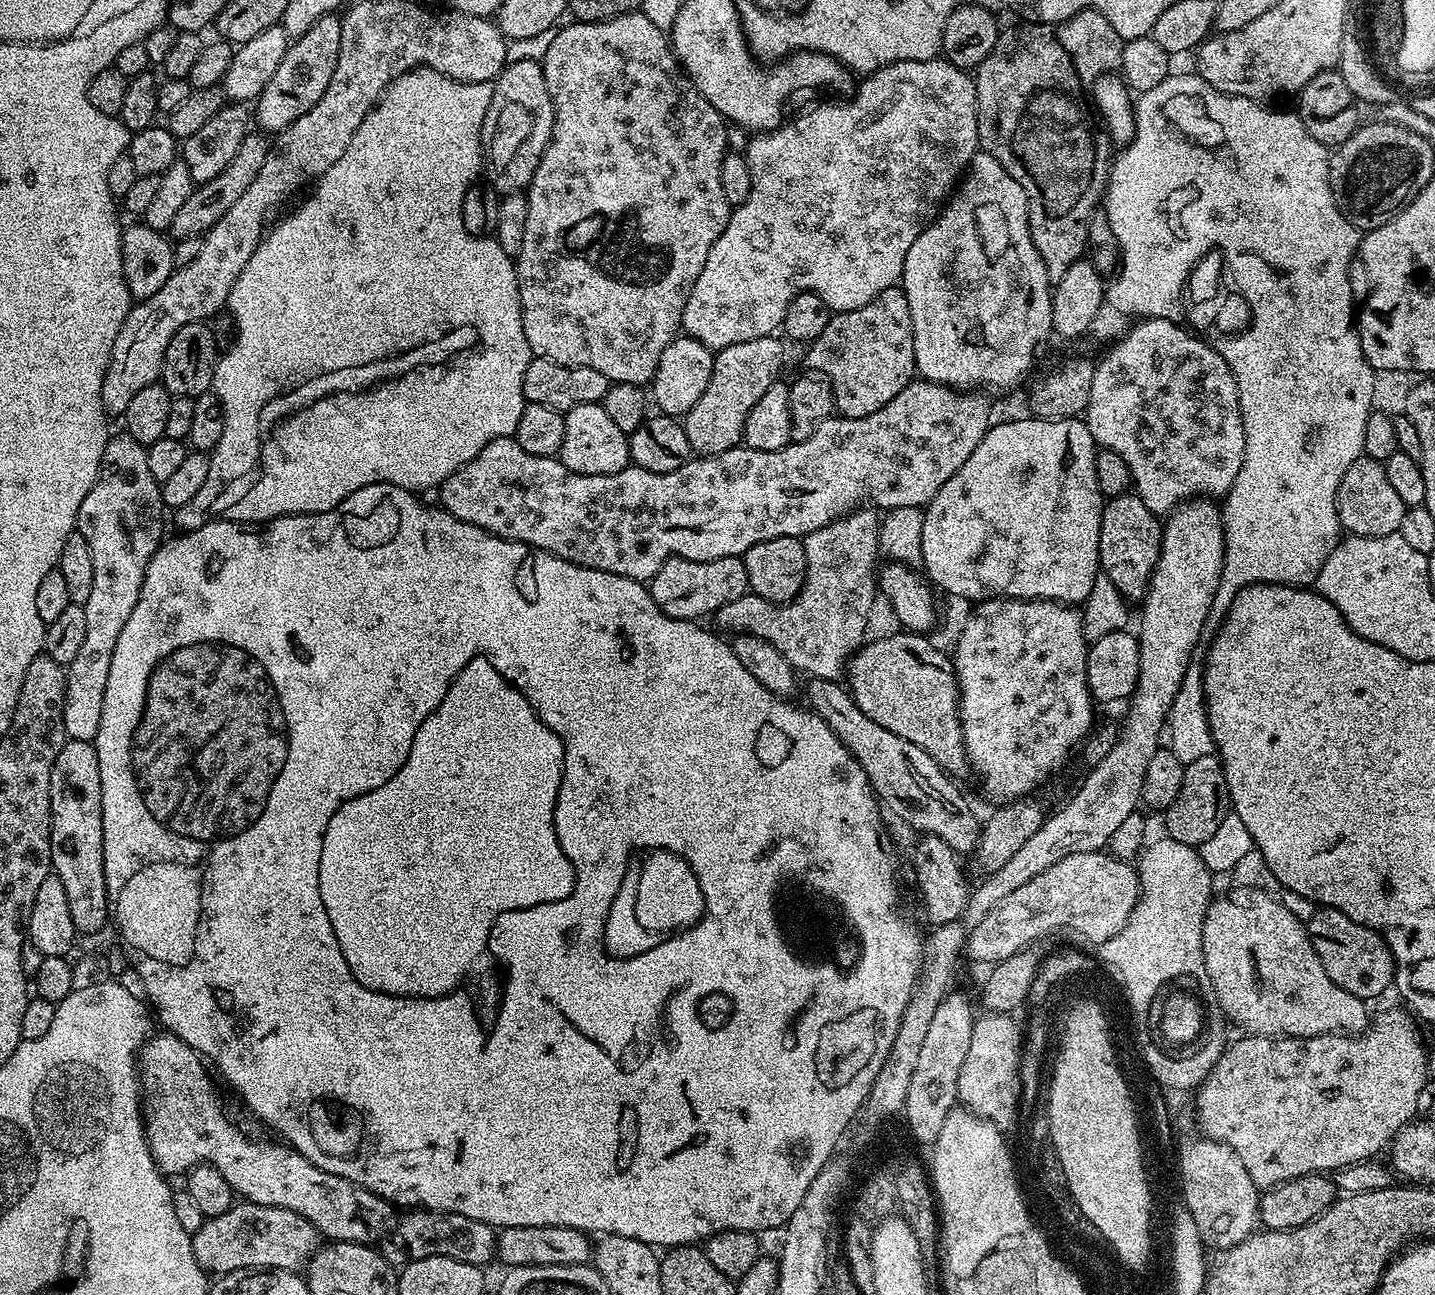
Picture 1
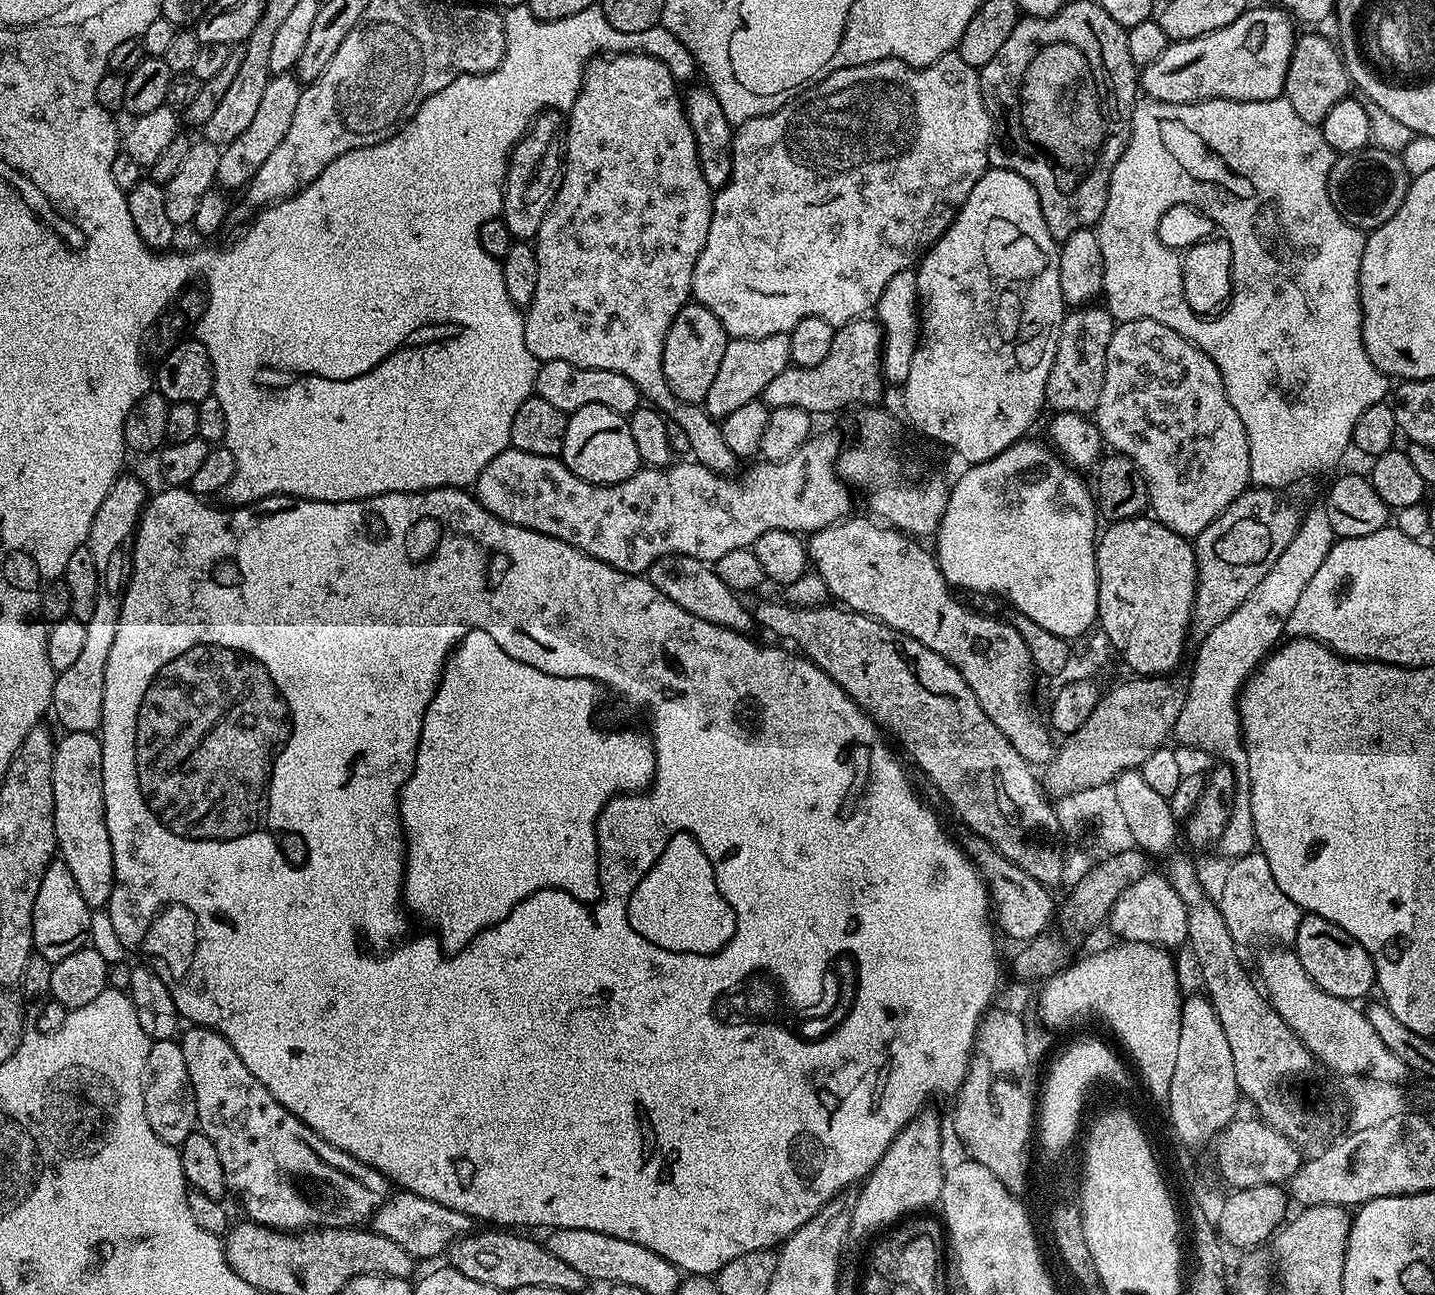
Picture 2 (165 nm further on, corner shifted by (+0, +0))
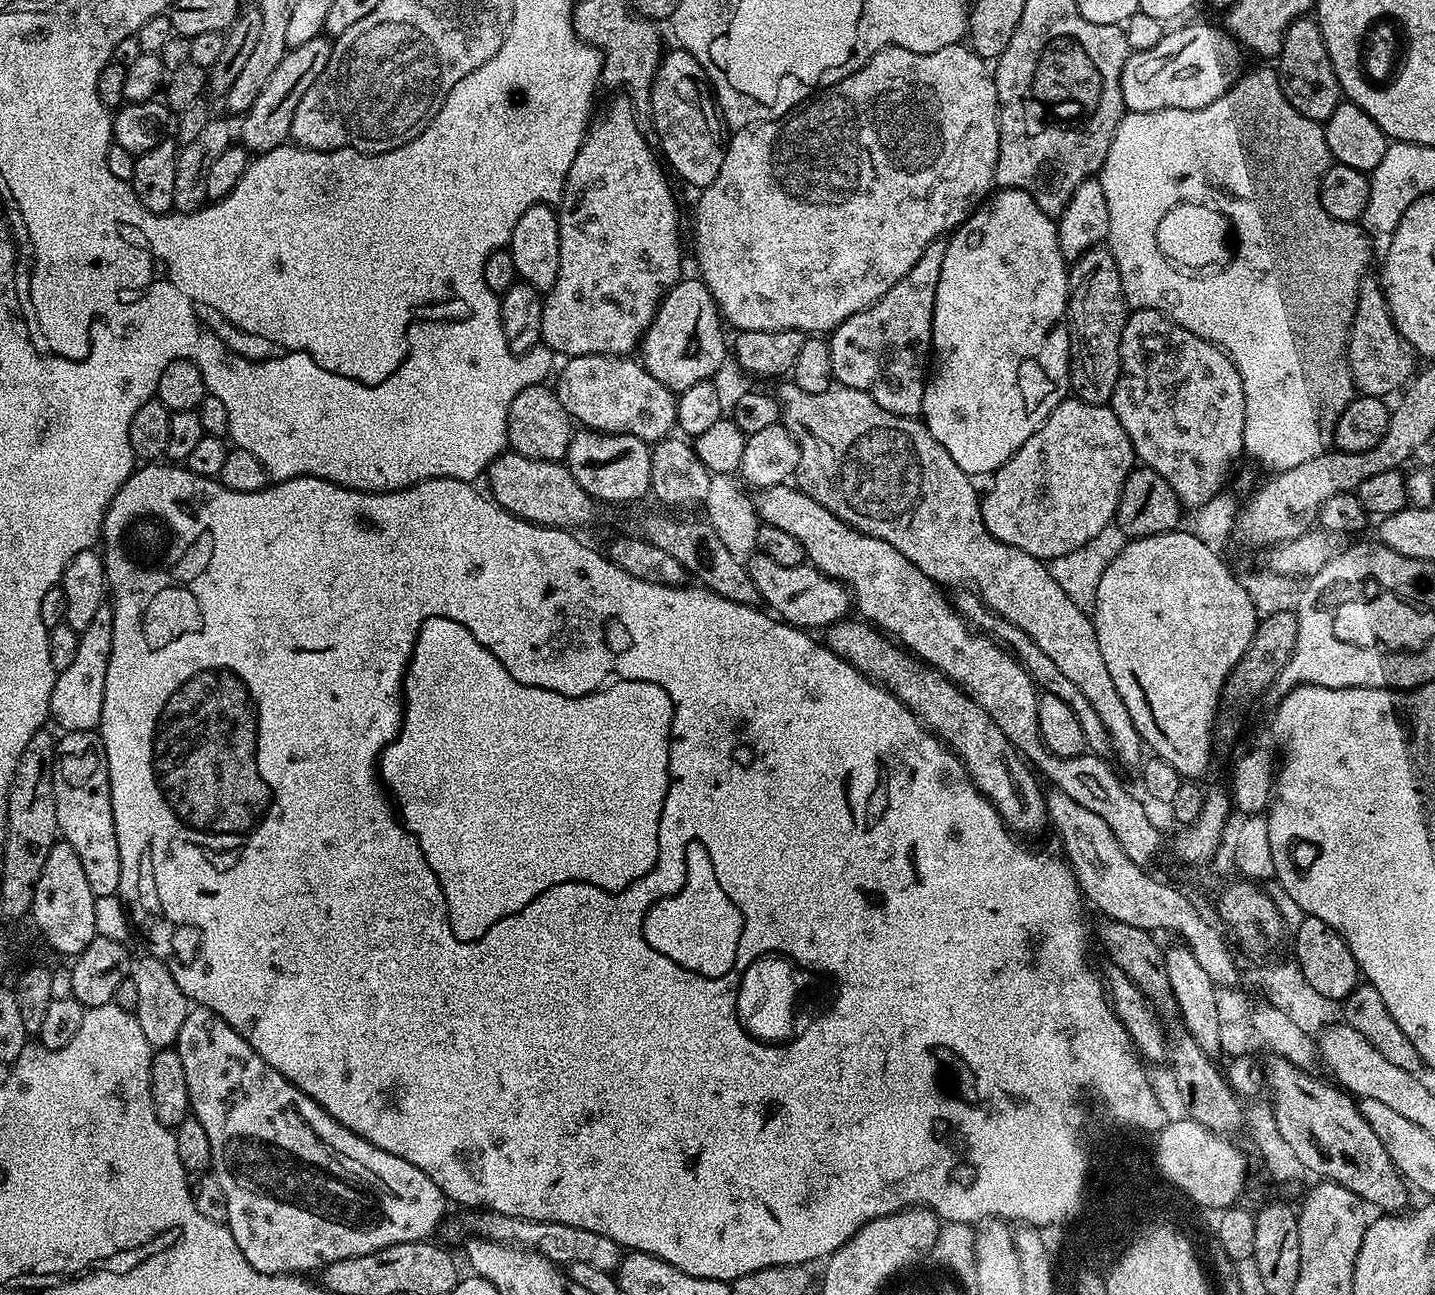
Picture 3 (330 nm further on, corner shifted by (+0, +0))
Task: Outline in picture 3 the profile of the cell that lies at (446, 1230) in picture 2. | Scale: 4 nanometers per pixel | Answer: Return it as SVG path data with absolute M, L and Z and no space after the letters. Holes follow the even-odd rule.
M472 1210L468 1216L460 1216L457 1220L449 1219L443 1225L442 1236L448 1240L463 1241L472 1231L473 1237L481 1240L493 1240L499 1244L512 1244L516 1248L531 1248L550 1258L561 1266L594 1266L603 1272L615 1273L620 1267L622 1249L614 1238L606 1238L606 1234L594 1234L594 1230L582 1230L582 1226L566 1226L562 1222L542 1222L541 1220L523 1220L521 1216L507 1216L487 1210Z

